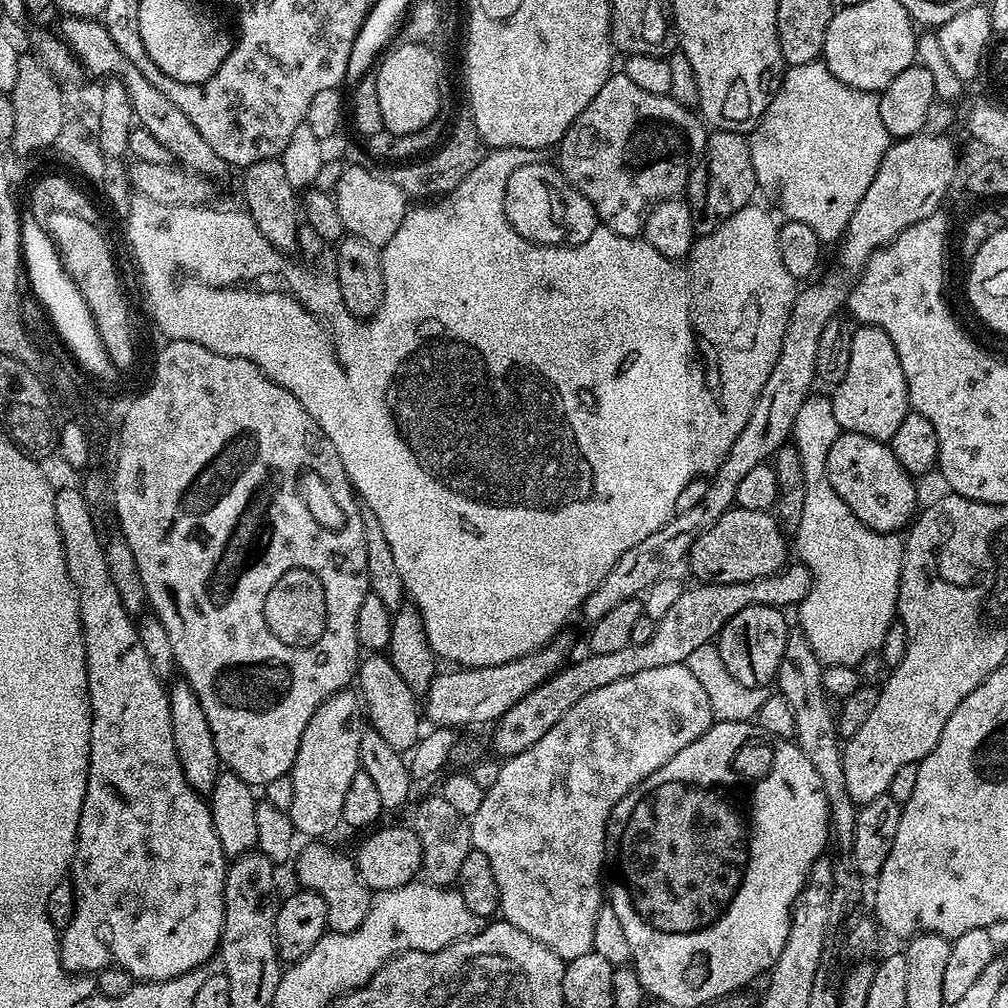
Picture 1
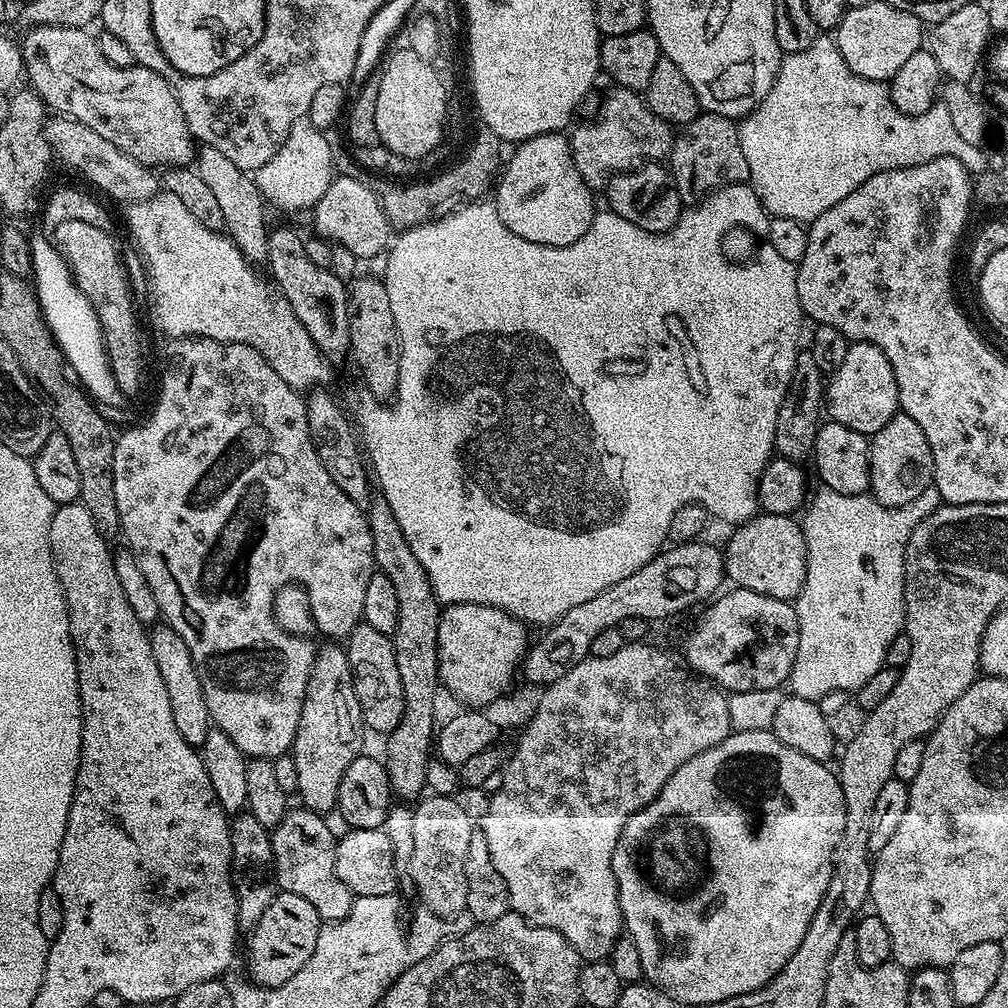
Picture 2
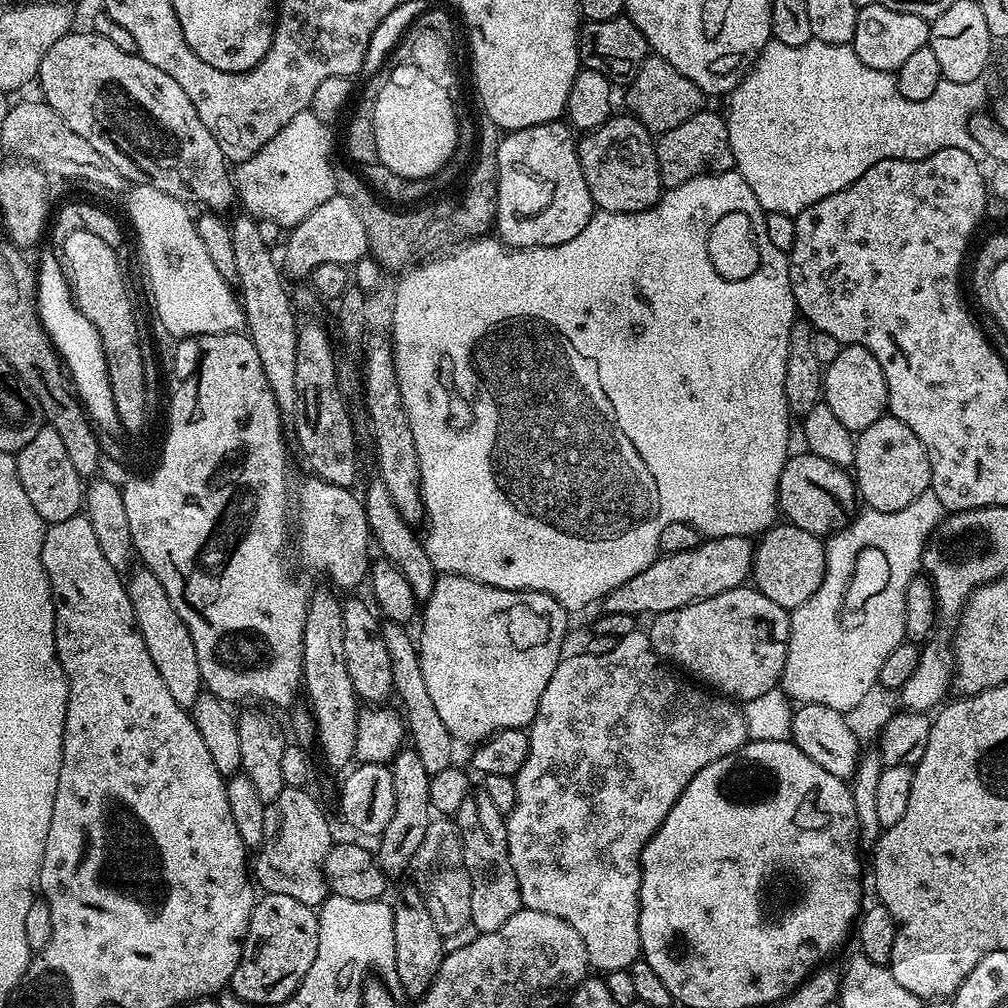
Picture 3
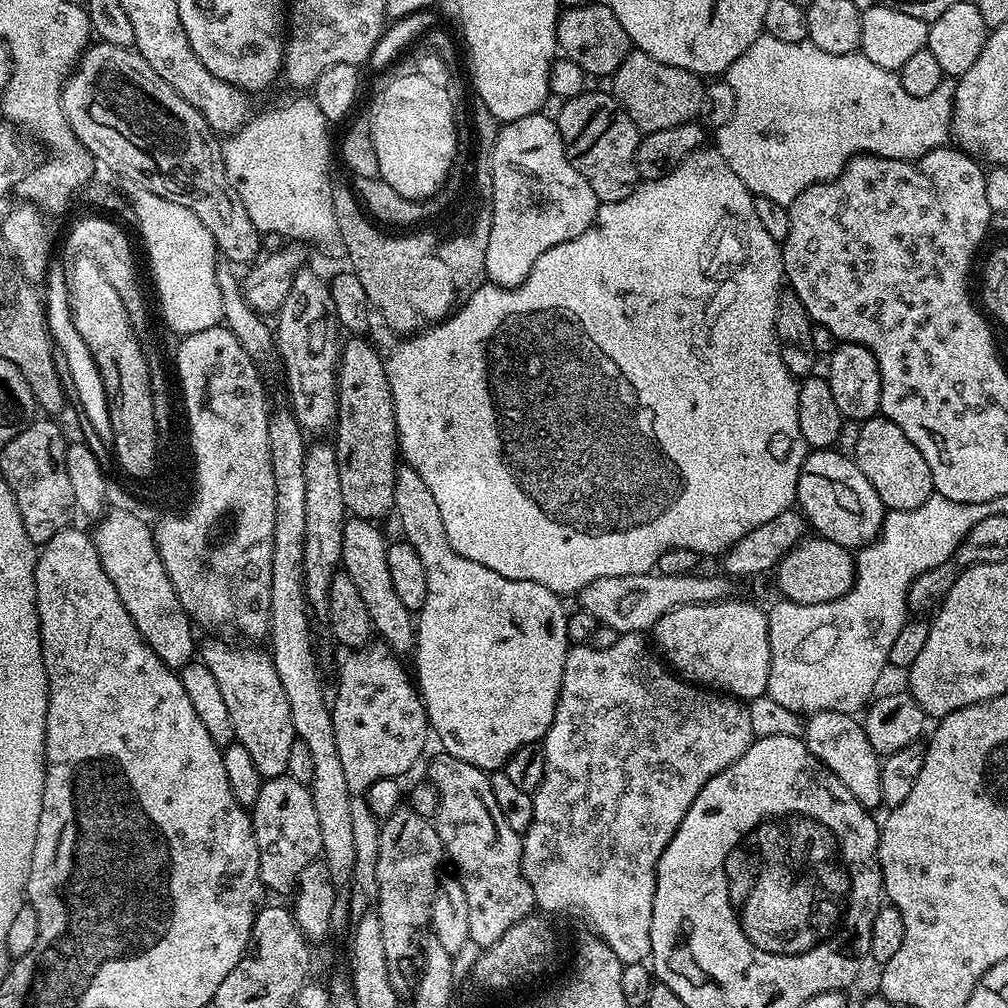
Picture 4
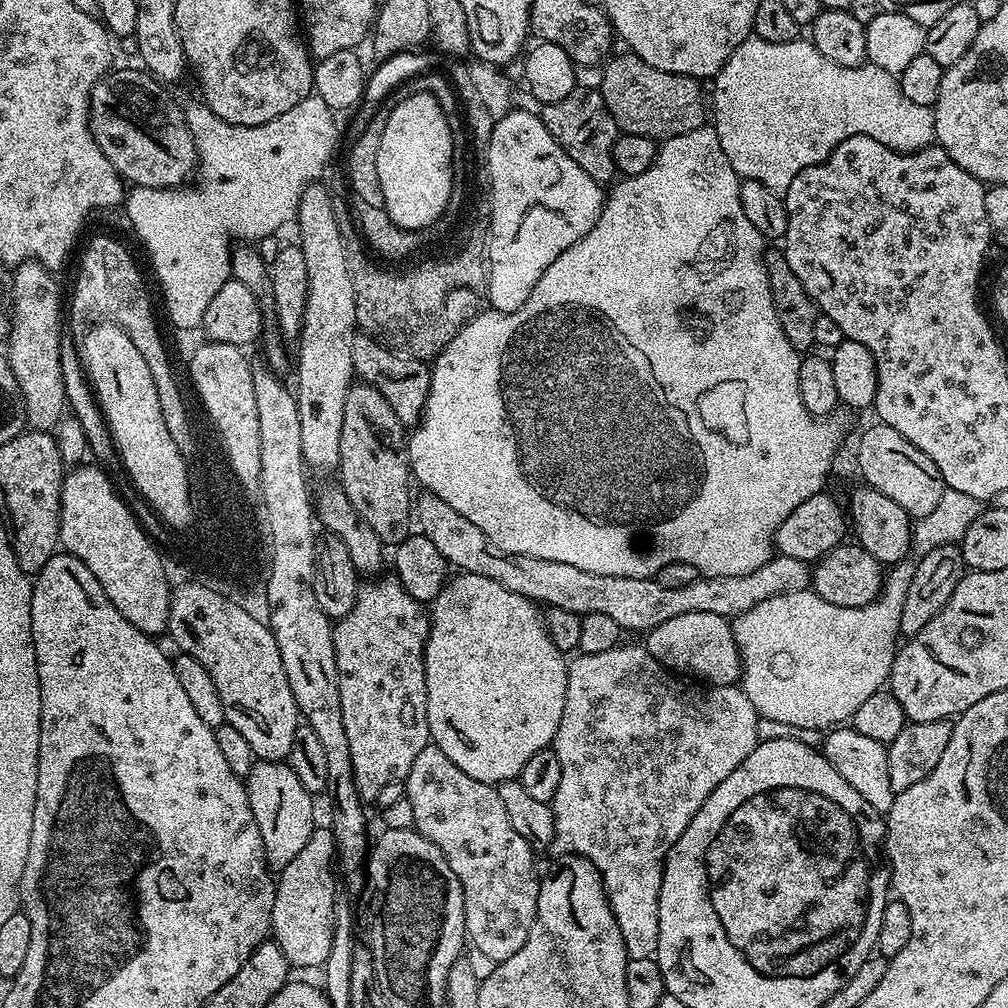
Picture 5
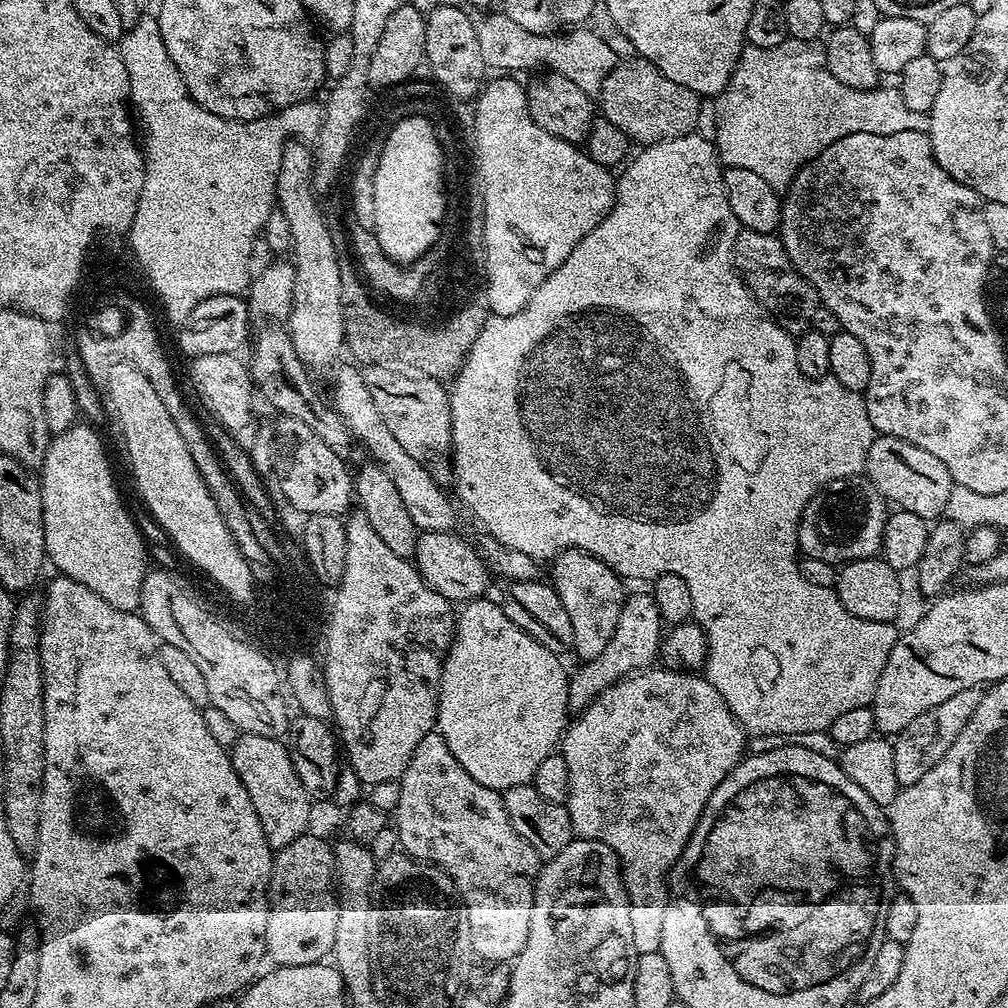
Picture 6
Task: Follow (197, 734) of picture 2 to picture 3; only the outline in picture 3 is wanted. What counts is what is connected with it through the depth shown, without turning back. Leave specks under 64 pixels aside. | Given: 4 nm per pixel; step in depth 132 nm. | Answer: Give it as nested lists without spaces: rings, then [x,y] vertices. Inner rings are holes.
[[[143,566],[137,569],[132,577],[127,577],[126,587],[130,602],[134,606],[134,618],[142,634],[142,642],[146,642],[146,650],[150,650],[150,659],[153,660],[154,666],[158,666],[158,674],[162,674],[162,682],[166,682],[174,702],[178,702],[178,706],[191,709],[202,691],[198,654],[194,654],[194,638],[190,638],[186,622],[178,618],[178,610],[174,610],[174,602],[170,602],[162,582],[154,578],[150,569]]]

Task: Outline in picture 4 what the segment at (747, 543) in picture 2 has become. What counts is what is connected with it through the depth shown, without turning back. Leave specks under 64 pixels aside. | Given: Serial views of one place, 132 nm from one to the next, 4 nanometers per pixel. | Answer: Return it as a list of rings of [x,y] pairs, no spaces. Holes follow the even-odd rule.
[[[805,538],[783,556],[774,569],[780,596],[799,604],[821,604],[845,596],[856,581],[856,561],[847,548],[823,538]]]

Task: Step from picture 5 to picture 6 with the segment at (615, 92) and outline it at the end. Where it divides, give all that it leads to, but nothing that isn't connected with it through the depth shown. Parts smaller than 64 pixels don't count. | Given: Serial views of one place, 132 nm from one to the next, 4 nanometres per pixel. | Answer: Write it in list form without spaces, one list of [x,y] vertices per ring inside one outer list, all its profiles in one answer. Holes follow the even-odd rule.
[[[643,58],[619,61],[607,74],[598,93],[599,115],[614,122],[614,126],[618,126],[618,130],[622,130],[622,134],[626,134],[629,141],[636,143],[637,140],[637,145],[640,146],[666,142],[695,133],[696,123],[700,120],[700,104],[702,104],[701,97],[695,92],[686,90],[686,86],[678,86],[678,82],[670,82],[670,78],[666,78],[666,74],[658,70],[658,66]]]

